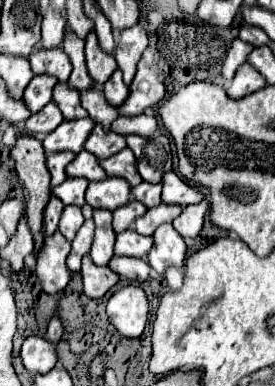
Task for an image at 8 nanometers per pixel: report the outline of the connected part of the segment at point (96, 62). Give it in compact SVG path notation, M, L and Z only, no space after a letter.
M90 31L88 37L86 37L86 65L88 65L88 71L90 71L90 77L98 83L98 85L104 85L106 79L110 79L110 75L116 71L116 59L114 55L102 51L98 47L98 41L96 41L96 33Z

